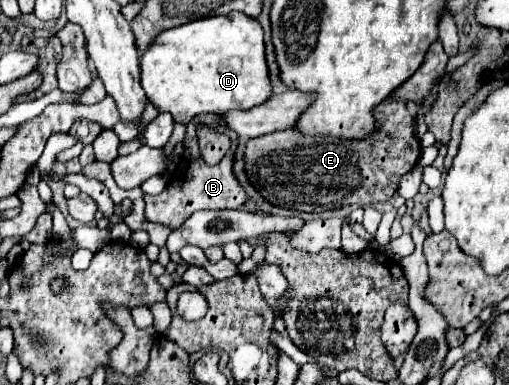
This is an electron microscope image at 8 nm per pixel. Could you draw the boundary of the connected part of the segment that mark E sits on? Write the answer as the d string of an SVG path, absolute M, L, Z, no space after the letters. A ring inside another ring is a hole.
M382 101L374 107L374 119L374 131L364 139L356 139L358 143L342 141L340 137L330 135L310 137L300 133L296 127L250 139L246 145L246 173L268 201L306 213L322 213L328 209L340 209L348 205L366 207L376 201L388 201L398 189L398 177L418 163L420 141L412 131L414 119L410 117L404 101Z

